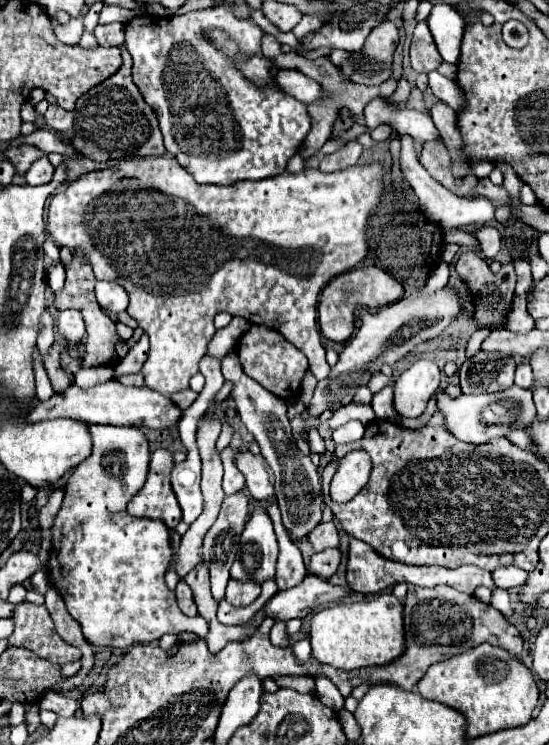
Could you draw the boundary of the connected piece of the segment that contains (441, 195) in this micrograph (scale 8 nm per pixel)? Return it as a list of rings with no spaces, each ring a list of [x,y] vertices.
[[[402,136],[400,142],[402,142],[402,152],[400,152],[400,168],[402,168],[402,174],[410,182],[410,186],[414,188],[422,212],[432,222],[438,222],[442,228],[462,228],[462,226],[482,226],[482,224],[494,220],[494,208],[492,208],[490,202],[486,202],[486,198],[470,200],[470,198],[462,198],[462,196],[456,196],[454,192],[446,190],[418,162],[418,158],[414,154],[414,148],[412,148],[412,142],[414,140],[410,136]]]

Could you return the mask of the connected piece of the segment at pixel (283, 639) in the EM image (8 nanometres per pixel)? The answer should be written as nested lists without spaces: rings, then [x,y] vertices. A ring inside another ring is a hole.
[[[275,623],[272,626],[272,632],[270,632],[270,640],[274,642],[274,646],[282,646],[282,648],[286,648],[286,646],[290,646],[290,636],[288,636],[288,632],[286,632],[286,624],[285,623]]]

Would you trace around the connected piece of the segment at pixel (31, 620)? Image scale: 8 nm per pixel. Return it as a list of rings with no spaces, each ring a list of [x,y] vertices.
[[[22,602],[20,606],[16,606],[12,620],[16,624],[16,630],[8,638],[10,646],[24,646],[50,660],[52,664],[68,664],[80,660],[80,650],[66,644],[58,636],[54,622],[44,606]]]

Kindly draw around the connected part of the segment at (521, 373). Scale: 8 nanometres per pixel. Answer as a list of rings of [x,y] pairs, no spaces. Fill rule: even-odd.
[[[528,362],[518,364],[514,384],[516,384],[516,386],[520,386],[520,388],[526,388],[526,390],[530,390],[530,388],[532,388],[532,370],[530,370],[530,364],[528,364]]]

